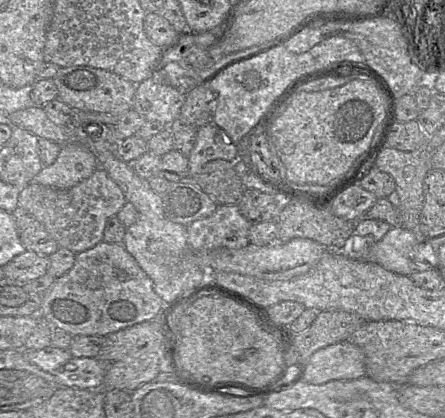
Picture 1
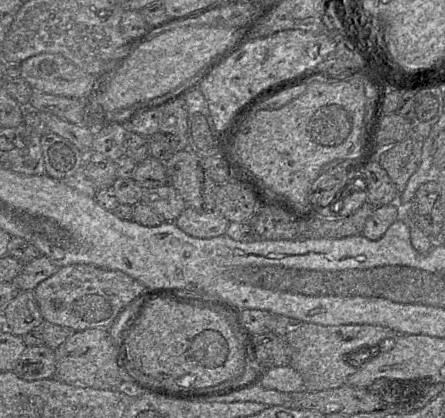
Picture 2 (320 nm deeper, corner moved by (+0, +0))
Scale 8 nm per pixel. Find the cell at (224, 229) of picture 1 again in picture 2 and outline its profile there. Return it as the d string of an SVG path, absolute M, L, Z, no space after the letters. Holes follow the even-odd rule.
M191 207L175 220L175 224L187 235L195 238L213 238L226 235L229 221L217 211L199 212Z

